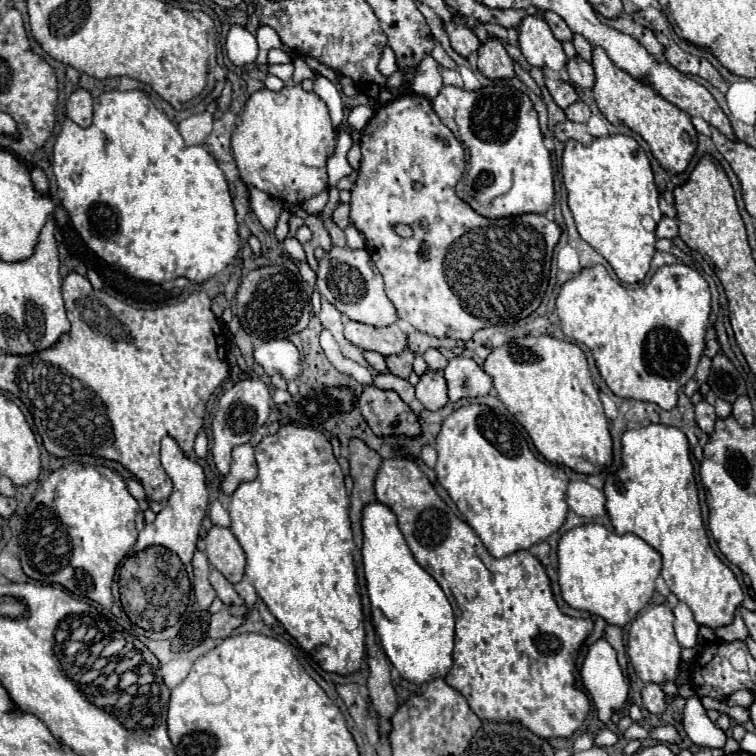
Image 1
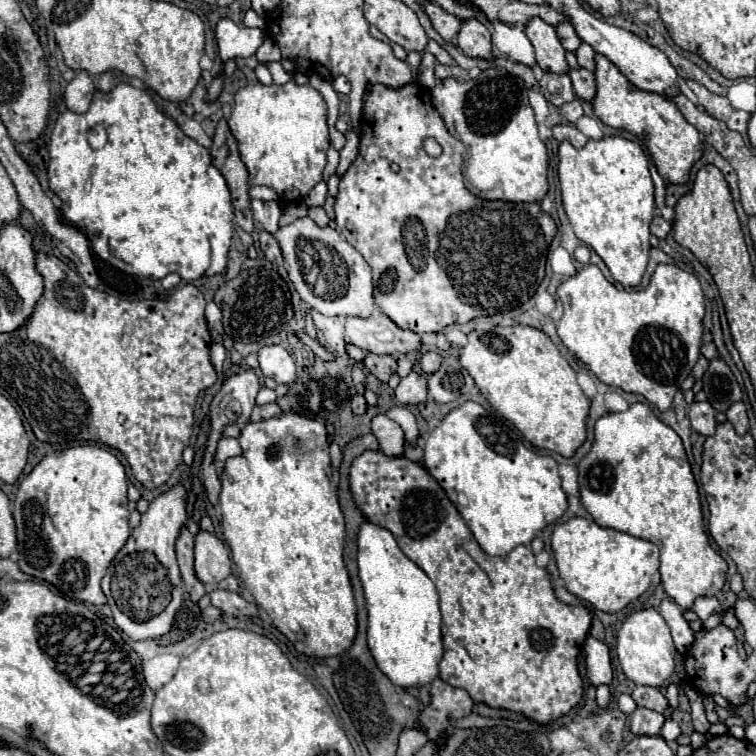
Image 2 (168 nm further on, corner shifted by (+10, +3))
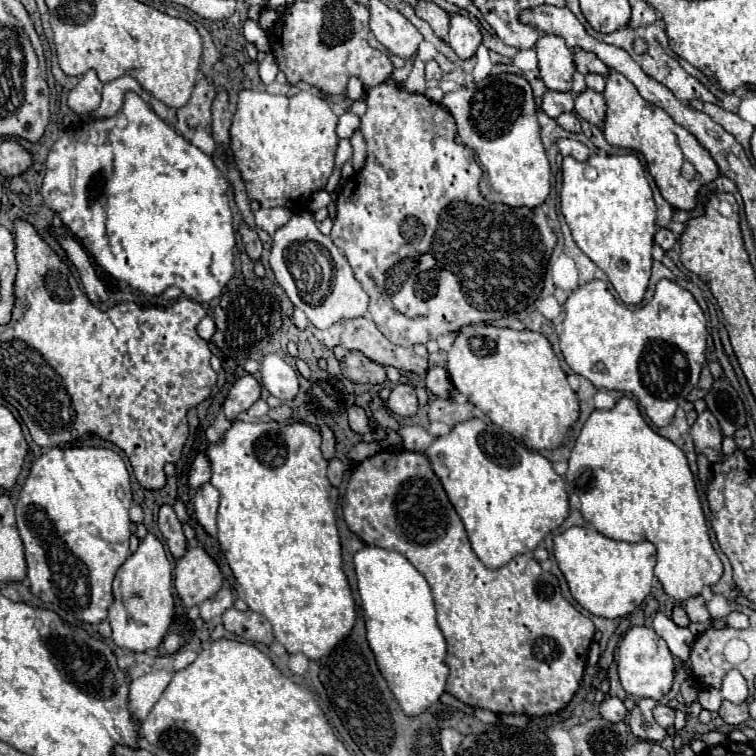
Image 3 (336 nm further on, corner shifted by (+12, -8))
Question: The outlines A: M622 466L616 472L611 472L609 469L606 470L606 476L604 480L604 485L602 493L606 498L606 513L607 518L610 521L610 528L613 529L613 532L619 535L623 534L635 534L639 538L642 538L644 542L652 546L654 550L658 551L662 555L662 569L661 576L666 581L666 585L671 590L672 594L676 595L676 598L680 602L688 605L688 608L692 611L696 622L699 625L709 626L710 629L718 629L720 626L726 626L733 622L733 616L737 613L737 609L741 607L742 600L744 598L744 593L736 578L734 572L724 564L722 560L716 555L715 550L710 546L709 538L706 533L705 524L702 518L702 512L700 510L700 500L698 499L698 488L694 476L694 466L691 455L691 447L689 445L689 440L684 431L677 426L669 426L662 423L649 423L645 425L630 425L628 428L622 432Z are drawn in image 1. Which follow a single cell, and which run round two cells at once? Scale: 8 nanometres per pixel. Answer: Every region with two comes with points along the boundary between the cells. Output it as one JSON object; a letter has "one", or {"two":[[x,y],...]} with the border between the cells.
{"A":"one"}

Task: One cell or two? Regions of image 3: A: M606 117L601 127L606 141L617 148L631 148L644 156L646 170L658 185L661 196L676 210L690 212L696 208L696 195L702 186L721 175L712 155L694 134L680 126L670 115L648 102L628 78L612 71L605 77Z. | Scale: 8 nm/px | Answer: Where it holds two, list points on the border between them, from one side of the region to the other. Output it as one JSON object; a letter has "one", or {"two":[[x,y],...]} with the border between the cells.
{"A":"one"}

